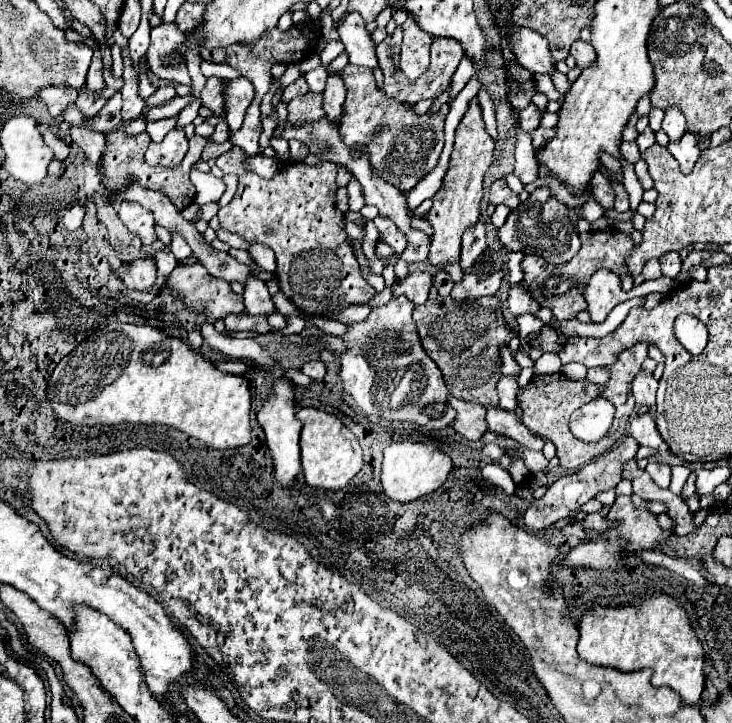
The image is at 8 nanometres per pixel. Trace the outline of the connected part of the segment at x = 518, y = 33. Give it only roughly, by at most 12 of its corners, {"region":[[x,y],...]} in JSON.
{"region":[[509,26],[505,44],[529,72],[555,72],[547,42],[533,30]]}

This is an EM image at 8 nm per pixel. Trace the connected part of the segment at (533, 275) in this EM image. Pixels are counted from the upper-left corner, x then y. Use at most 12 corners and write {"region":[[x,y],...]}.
{"region":[[589,230],[561,266],[523,258],[523,280],[557,320],[587,308],[593,272],[627,274],[629,234]]}

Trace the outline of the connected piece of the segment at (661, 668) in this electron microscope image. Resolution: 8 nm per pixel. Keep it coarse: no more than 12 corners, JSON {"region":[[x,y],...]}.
{"region":[[647,592],[581,618],[577,652],[621,672],[653,668],[689,706],[703,646],[673,596]]}

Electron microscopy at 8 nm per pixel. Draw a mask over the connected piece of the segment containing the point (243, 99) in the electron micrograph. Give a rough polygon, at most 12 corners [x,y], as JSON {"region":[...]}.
{"region":[[247,78],[227,80],[225,122],[241,128],[255,96]]}

